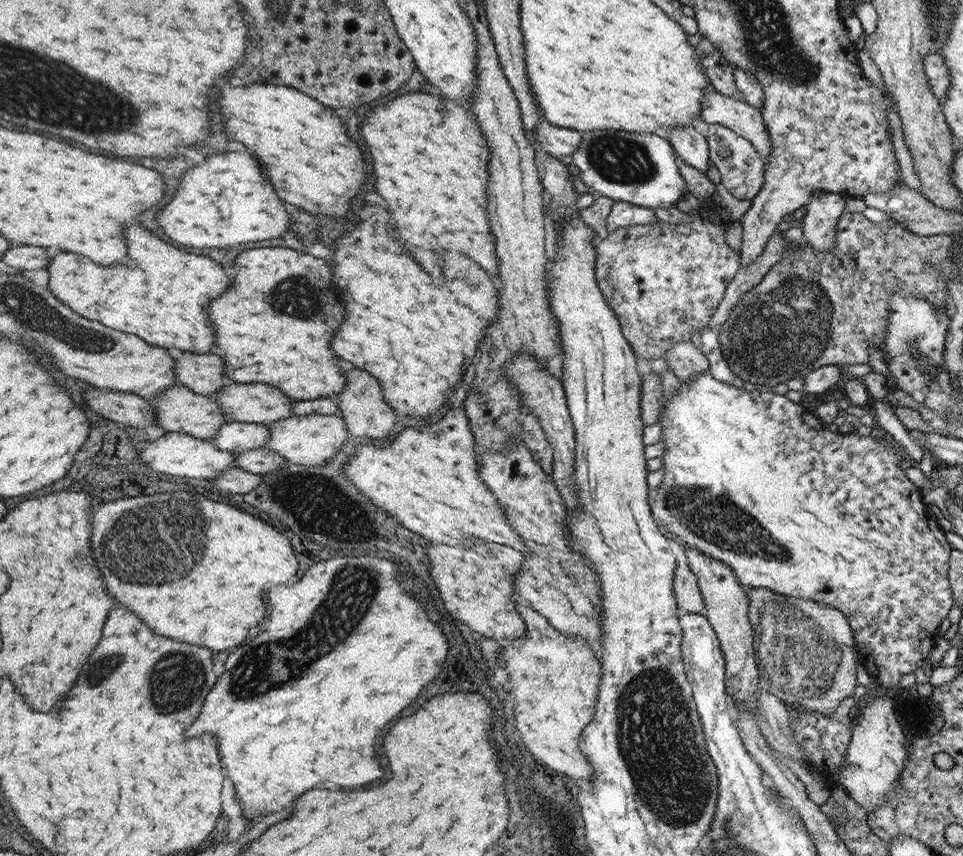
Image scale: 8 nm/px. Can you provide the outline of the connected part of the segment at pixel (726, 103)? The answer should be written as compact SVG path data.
M709 86L703 96L701 118L709 124L723 124L749 140L765 164L771 160L771 135L760 109L750 106L744 100L730 98Z

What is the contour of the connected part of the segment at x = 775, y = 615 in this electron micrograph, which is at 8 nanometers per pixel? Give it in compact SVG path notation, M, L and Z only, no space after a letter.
M748 587L747 593L751 599L747 618L755 630L755 657L760 678L768 680L768 692L784 702L798 704L800 700L798 706L830 716L844 700L854 695L858 674L859 652L854 648L855 636L852 636L853 630L850 630L843 611L824 606L823 602L816 602L815 599L796 598L769 588Z

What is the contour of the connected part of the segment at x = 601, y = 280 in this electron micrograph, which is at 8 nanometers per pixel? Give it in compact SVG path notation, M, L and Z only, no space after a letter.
M708 199L703 203L700 211L691 215L690 223L674 225L662 221L660 224L625 226L610 231L595 248L598 251L595 275L599 286L641 360L664 358L677 342L690 341L694 330L702 332L708 328L710 316L724 298L726 286L741 268L740 255L727 245L724 231L732 221L714 224L710 216L718 208L712 207Z

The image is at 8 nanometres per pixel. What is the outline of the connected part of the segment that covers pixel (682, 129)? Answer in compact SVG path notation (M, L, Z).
M692 125L675 126L669 134L668 141L675 146L676 152L680 158L699 170L706 173L710 166L709 144L707 138L700 132L697 132Z

